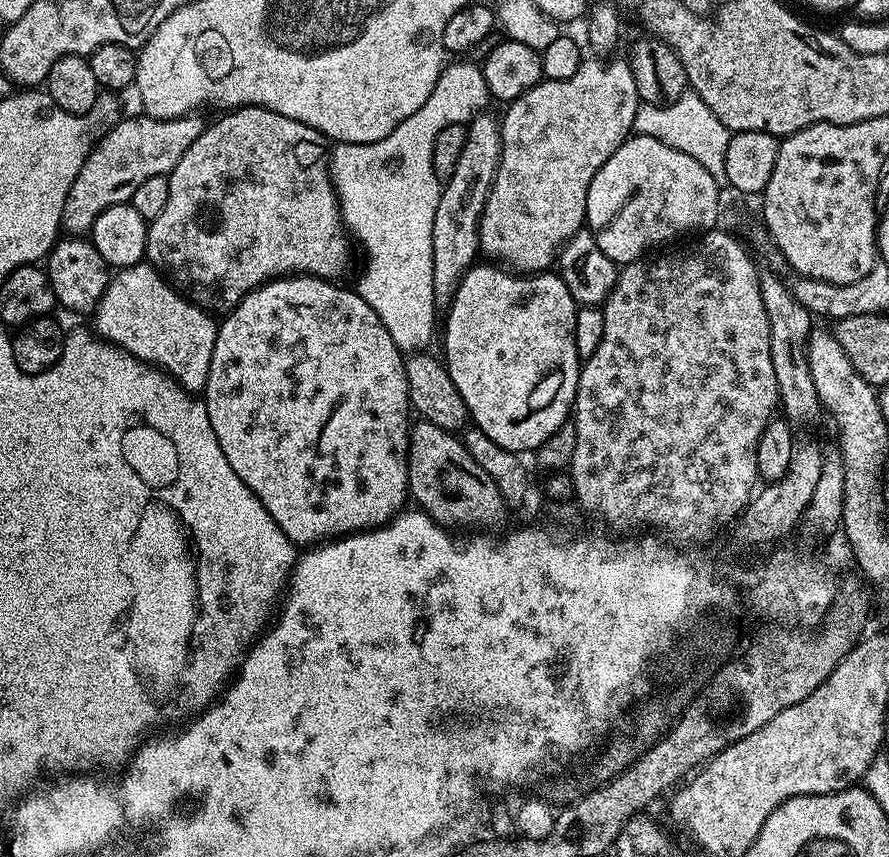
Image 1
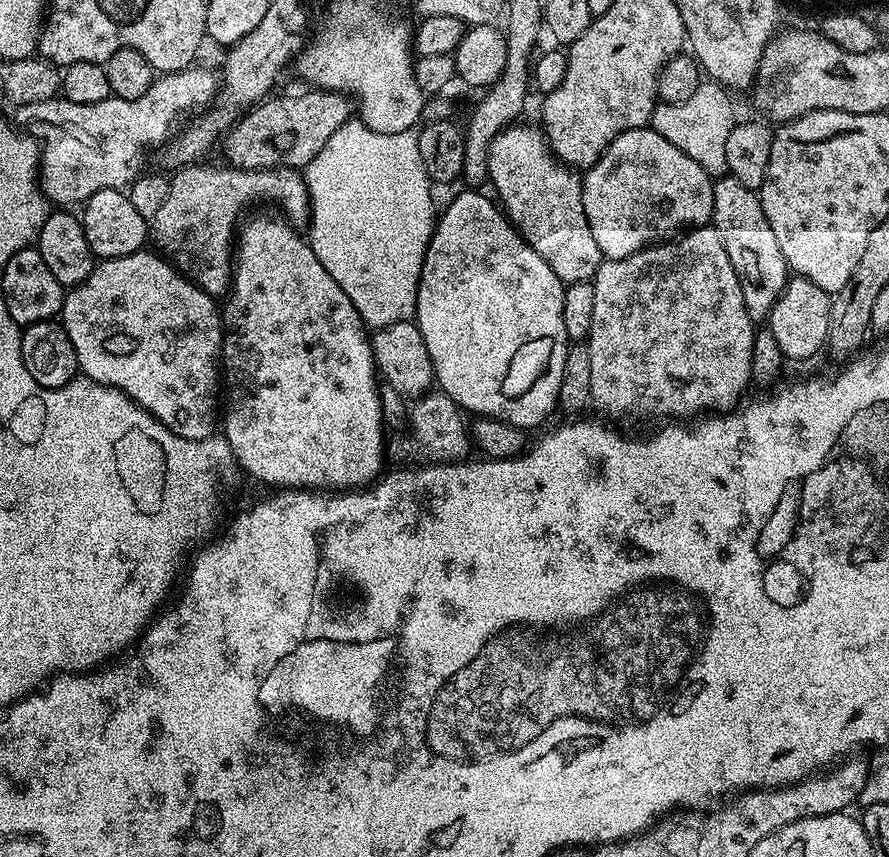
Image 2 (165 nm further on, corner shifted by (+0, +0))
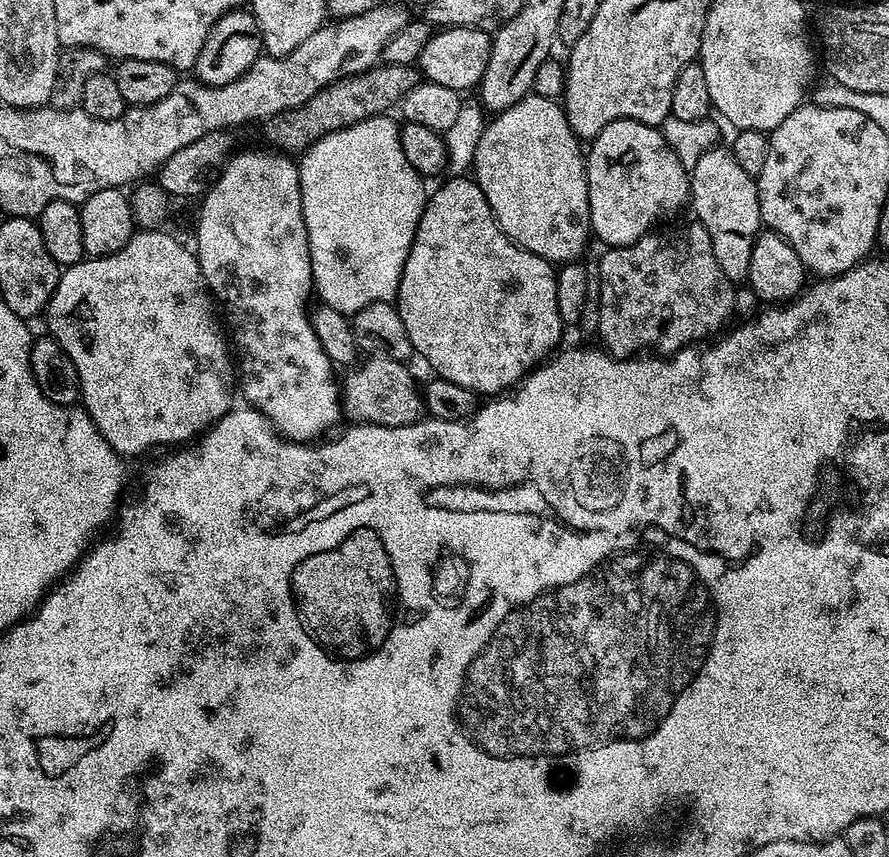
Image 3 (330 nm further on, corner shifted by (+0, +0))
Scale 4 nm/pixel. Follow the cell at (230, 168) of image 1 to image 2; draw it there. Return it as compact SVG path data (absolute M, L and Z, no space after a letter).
M208 163L189 164L187 168L177 168L171 173L170 194L166 194L165 204L150 221L150 240L157 244L159 255L171 262L176 271L184 273L207 296L220 298L229 291L232 282L234 241L238 236L236 223L244 208L259 200L273 200L289 212L289 217L300 216L303 212L305 215L308 188L303 175L294 168L248 171L231 166L215 168Z

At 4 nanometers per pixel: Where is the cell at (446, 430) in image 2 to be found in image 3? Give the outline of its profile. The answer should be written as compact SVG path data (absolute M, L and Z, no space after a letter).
M369 355L364 359L361 359L359 363L357 363L351 370L343 373L345 376L342 376L342 387L340 389L340 407L343 415L347 417L347 419L349 416L349 421L357 424L377 424L378 426L410 426L411 424L415 424L417 420L421 419L422 413L424 412L424 401L421 393L418 391L418 384L416 388L416 380L414 377L412 377L411 370L407 368L409 365L403 360L396 360L390 356Z

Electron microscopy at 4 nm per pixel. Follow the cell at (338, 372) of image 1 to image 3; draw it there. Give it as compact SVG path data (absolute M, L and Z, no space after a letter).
M252 148L249 152L232 154L224 163L219 176L209 185L208 191L199 201L200 213L196 216L196 244L194 251L196 260L200 263L200 269L204 275L204 282L208 286L209 293L217 305L228 315L228 324L232 327L230 340L240 351L238 356L238 388L244 391L244 396L249 405L256 411L262 413L272 427L284 437L285 440L295 440L298 444L316 442L321 439L339 420L342 420L342 409L340 407L340 389L338 376L335 376L334 365L330 357L322 350L322 342L314 334L314 326L310 315L310 303L308 299L313 299L314 285L312 283L312 267L310 266L310 246L308 245L308 235L306 234L306 222L302 214L302 194L300 193L300 170L297 161L291 155L279 150L269 150L263 152L260 148Z

